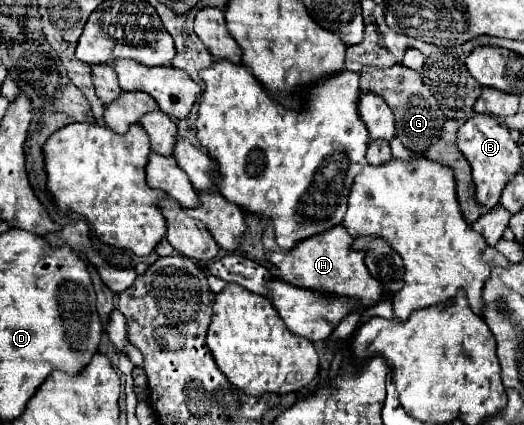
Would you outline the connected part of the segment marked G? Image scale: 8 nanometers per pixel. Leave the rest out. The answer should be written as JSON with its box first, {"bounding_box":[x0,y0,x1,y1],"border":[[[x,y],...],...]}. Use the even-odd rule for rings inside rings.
{"bounding_box":[360,63,446,153],"border":[[[402,63],[392,65],[388,69],[368,65],[360,71],[360,89],[364,93],[374,91],[386,99],[396,117],[396,135],[400,137],[406,149],[412,149],[414,153],[426,153],[432,143],[440,141],[442,125],[446,123],[446,113],[440,107],[438,97],[424,85],[416,69],[404,67]]]}

